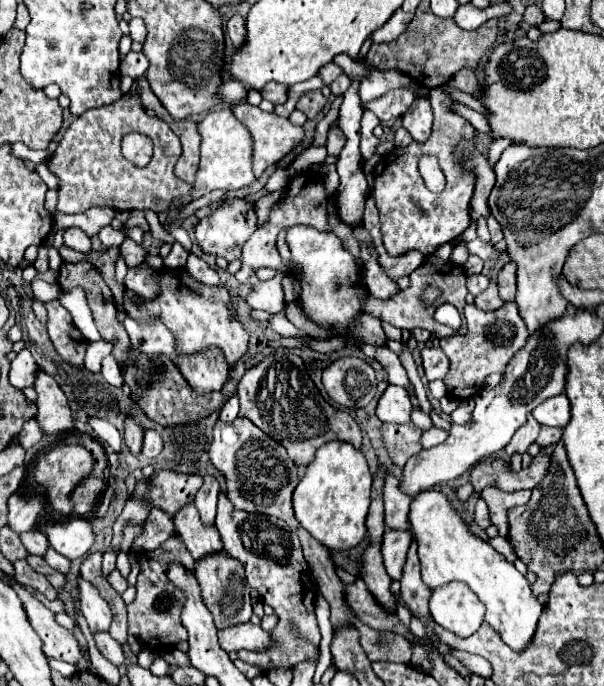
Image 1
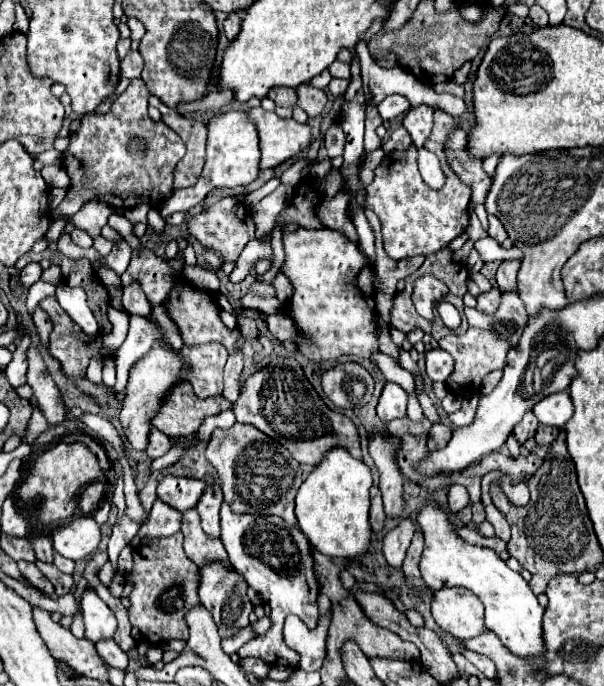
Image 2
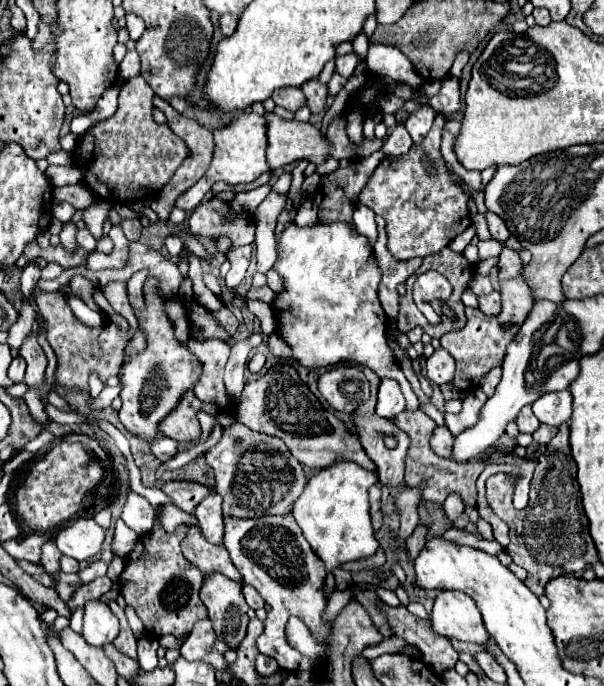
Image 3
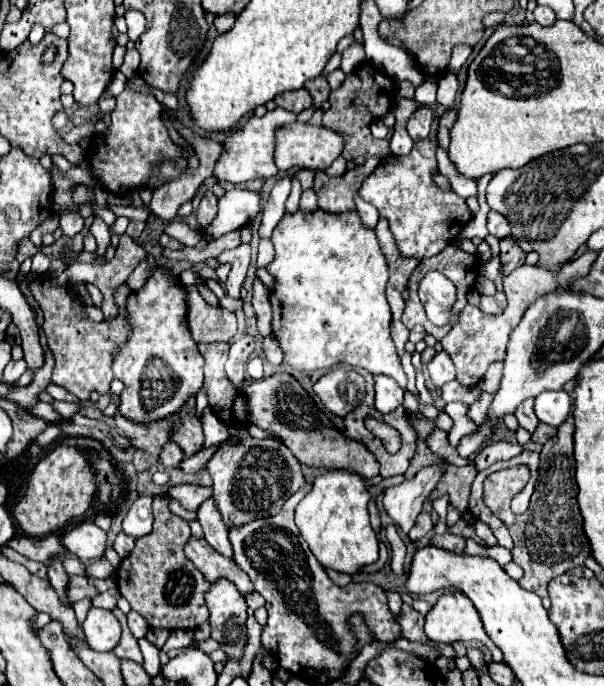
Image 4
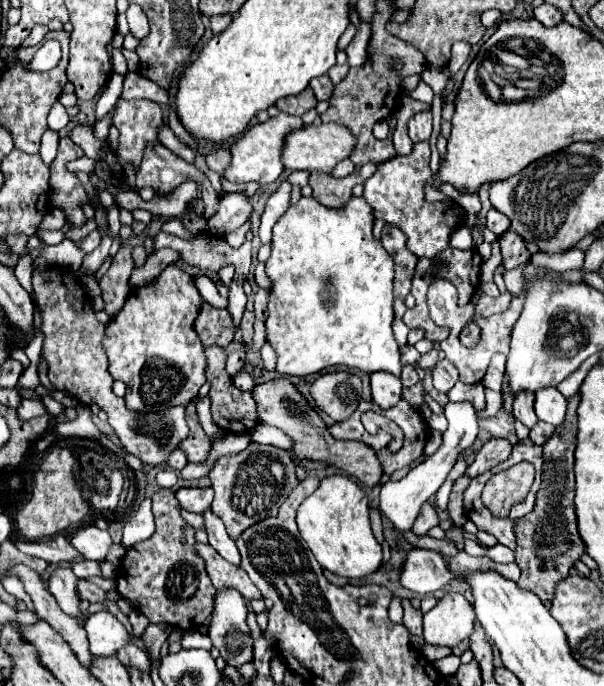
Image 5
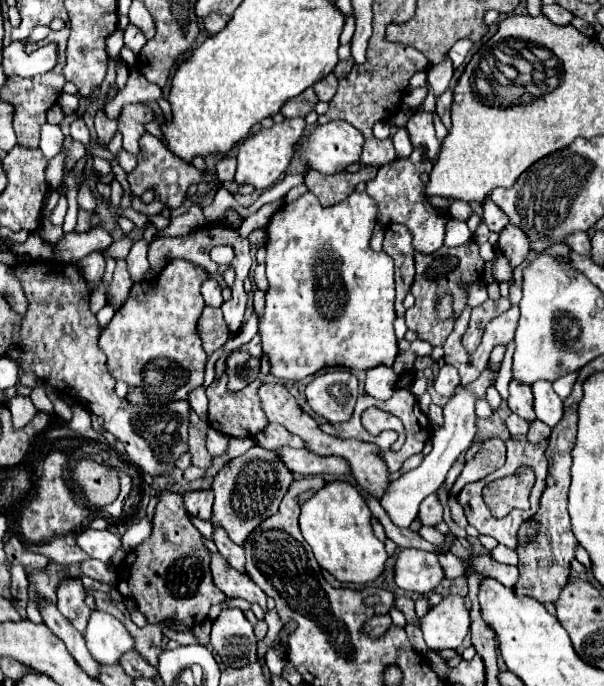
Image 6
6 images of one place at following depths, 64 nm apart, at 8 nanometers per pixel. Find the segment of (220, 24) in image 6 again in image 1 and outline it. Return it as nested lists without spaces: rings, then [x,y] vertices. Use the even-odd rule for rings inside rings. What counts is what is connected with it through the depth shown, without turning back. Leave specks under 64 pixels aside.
[[[234,14],[234,16],[226,22],[226,32],[228,32],[232,44],[234,44],[236,48],[240,48],[240,46],[244,44],[244,36],[246,36],[246,22],[244,22],[244,18],[242,18],[240,14]]]

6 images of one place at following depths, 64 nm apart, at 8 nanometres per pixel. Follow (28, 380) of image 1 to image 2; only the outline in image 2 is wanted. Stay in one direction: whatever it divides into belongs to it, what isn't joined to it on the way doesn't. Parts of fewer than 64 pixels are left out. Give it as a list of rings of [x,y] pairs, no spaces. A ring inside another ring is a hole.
[[[29,336],[22,338],[22,342],[18,344],[18,348],[16,348],[16,352],[14,352],[12,362],[10,362],[8,368],[6,368],[6,378],[8,378],[8,382],[10,382],[14,388],[26,384],[26,368],[28,368],[28,362],[26,362],[24,350],[30,346],[30,343],[31,340]]]

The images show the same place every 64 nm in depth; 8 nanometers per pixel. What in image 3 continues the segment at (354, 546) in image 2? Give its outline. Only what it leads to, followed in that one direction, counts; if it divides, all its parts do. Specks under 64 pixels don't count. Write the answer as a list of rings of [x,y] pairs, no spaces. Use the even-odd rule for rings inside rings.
[[[336,462],[334,466],[312,476],[302,496],[296,500],[294,518],[314,554],[326,564],[328,570],[376,554],[378,542],[368,514],[368,488],[377,482],[375,472],[368,472],[354,462]]]

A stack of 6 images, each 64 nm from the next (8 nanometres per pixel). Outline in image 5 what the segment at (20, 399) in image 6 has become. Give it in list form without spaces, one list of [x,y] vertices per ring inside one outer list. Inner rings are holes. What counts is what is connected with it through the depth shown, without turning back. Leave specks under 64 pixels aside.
[[[24,398],[24,400],[18,404],[16,412],[18,412],[18,416],[20,416],[22,420],[30,420],[30,418],[36,418],[36,416],[46,414],[46,410],[44,410],[44,406],[40,404],[40,400],[34,400],[34,398]]]

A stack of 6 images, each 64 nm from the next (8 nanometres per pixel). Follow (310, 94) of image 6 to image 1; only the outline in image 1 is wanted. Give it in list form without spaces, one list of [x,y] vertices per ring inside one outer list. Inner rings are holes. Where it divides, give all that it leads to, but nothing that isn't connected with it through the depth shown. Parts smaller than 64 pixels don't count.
[[[268,84],[264,90],[262,90],[262,98],[274,102],[274,104],[284,104],[288,100],[288,88],[284,88],[284,84]]]

